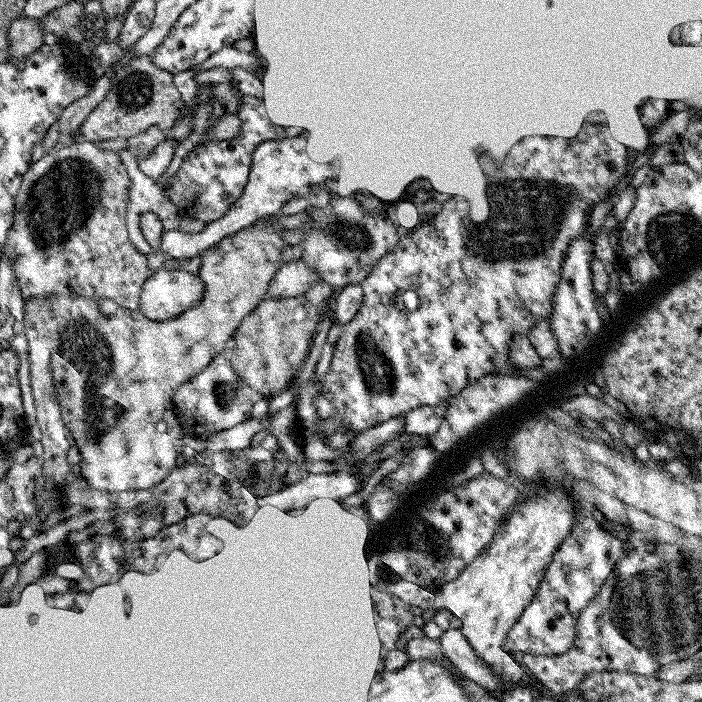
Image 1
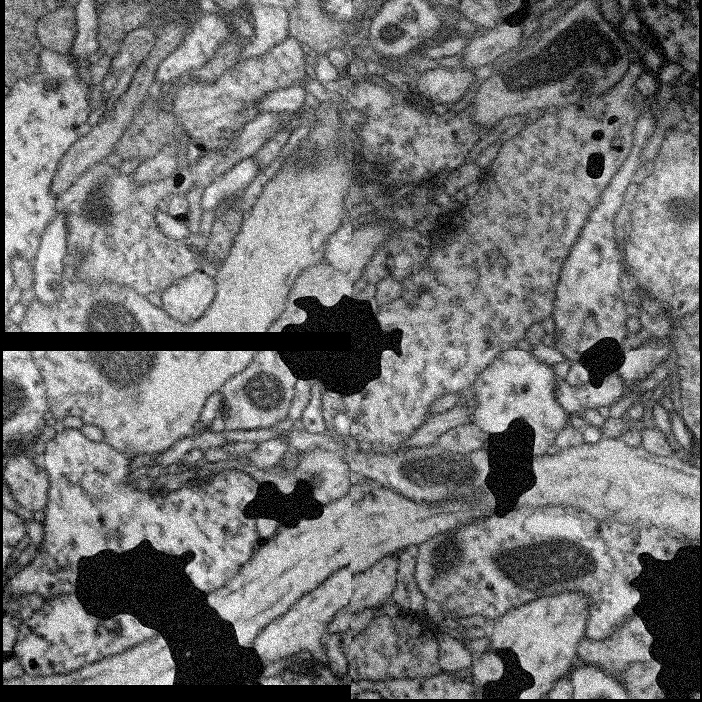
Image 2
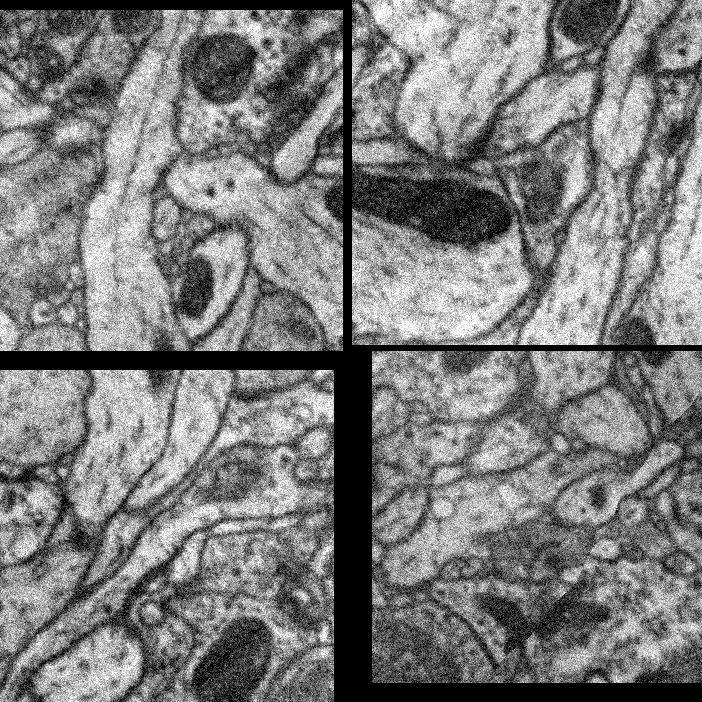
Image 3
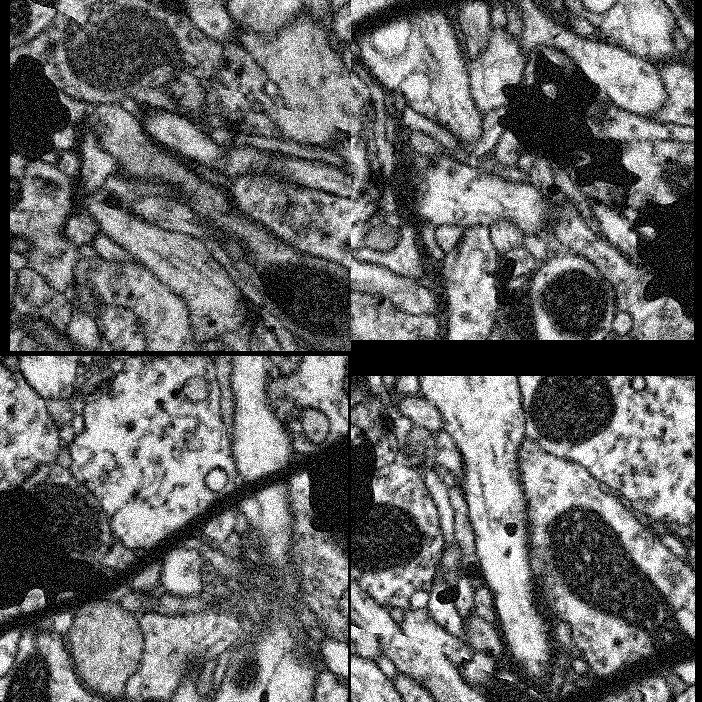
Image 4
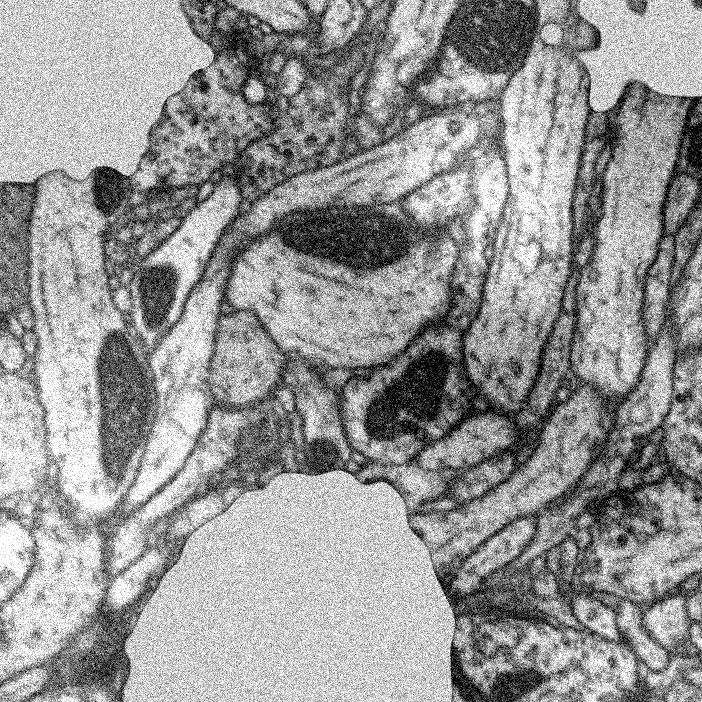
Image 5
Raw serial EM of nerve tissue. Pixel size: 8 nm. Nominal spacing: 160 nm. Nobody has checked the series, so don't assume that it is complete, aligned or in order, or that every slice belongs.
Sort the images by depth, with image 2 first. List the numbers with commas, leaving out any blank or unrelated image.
2, 1, 4, 5, 3

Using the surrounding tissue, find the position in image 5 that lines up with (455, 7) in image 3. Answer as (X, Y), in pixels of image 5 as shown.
(363, 33)

